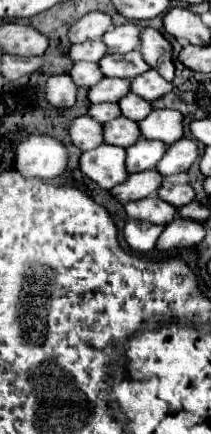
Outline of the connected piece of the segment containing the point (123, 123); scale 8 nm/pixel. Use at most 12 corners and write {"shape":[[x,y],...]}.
{"shape":[[120,116],[104,124],[106,144],[128,148],[140,140],[138,122]]}

